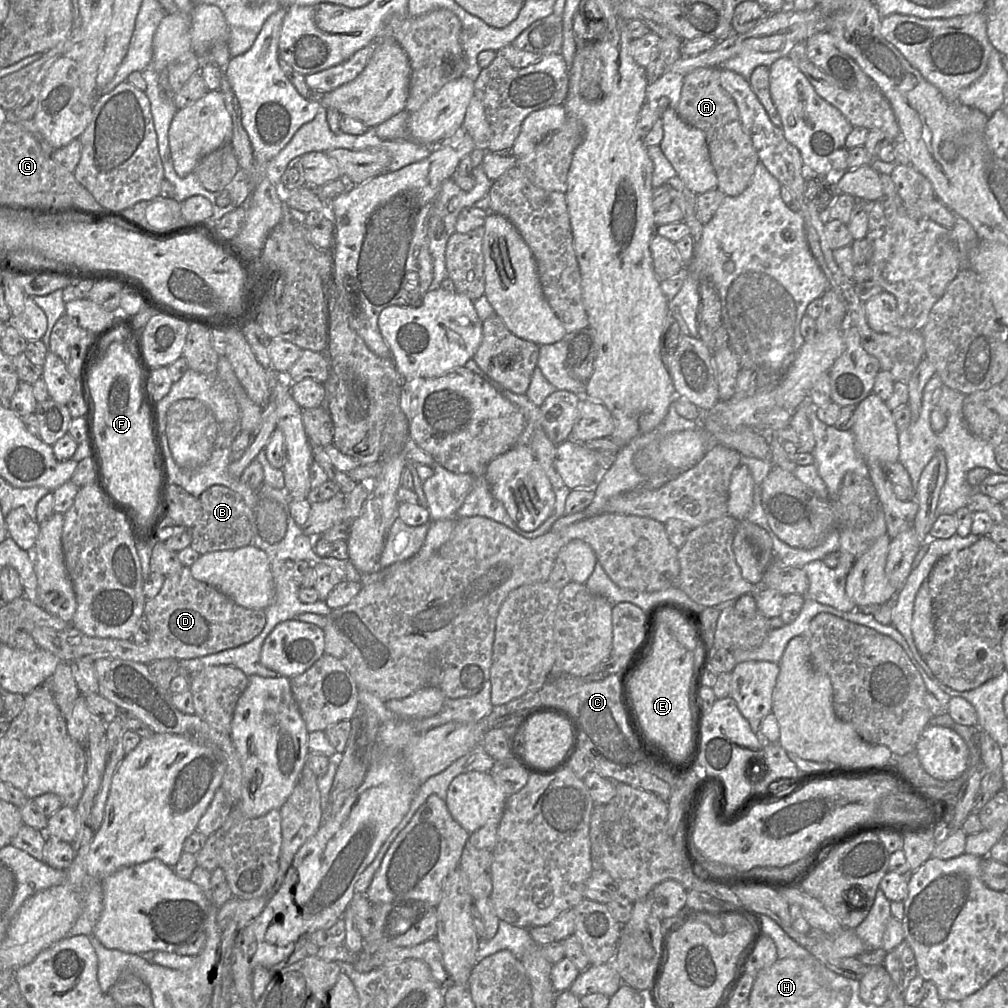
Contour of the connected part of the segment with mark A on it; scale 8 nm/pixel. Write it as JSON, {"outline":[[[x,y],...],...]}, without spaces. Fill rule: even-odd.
{"outline":[[[699,67],[684,75],[676,111],[685,122],[705,133],[718,189],[727,196],[740,195],[748,187],[759,158],[742,125],[734,99],[720,84],[718,67]]]}

